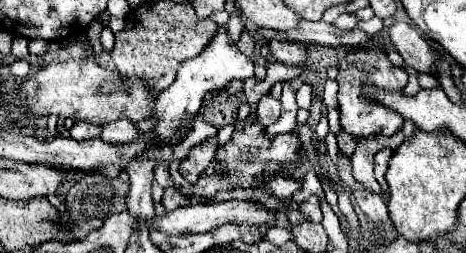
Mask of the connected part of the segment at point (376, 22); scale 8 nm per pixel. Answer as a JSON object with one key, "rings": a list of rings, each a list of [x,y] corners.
{"rings":[[[373,17],[373,19],[369,19],[369,21],[359,23],[359,29],[363,29],[367,35],[377,35],[377,33],[381,33],[381,29],[383,29],[383,21],[381,21],[379,17]]]}

